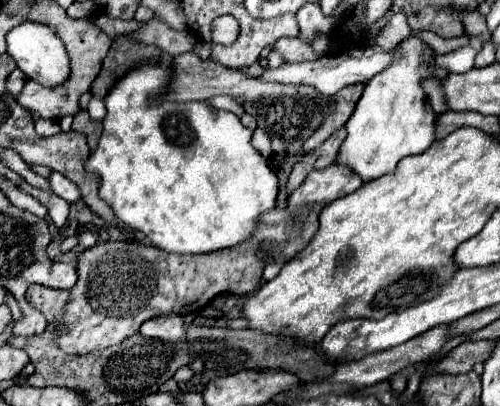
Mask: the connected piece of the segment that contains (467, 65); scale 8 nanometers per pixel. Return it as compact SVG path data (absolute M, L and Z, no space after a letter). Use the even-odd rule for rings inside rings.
M470 38L470 46L458 48L450 54L444 56L436 56L436 64L440 68L446 68L448 72L468 72L474 66L474 56L478 54L478 50L482 48L482 40L480 38Z

